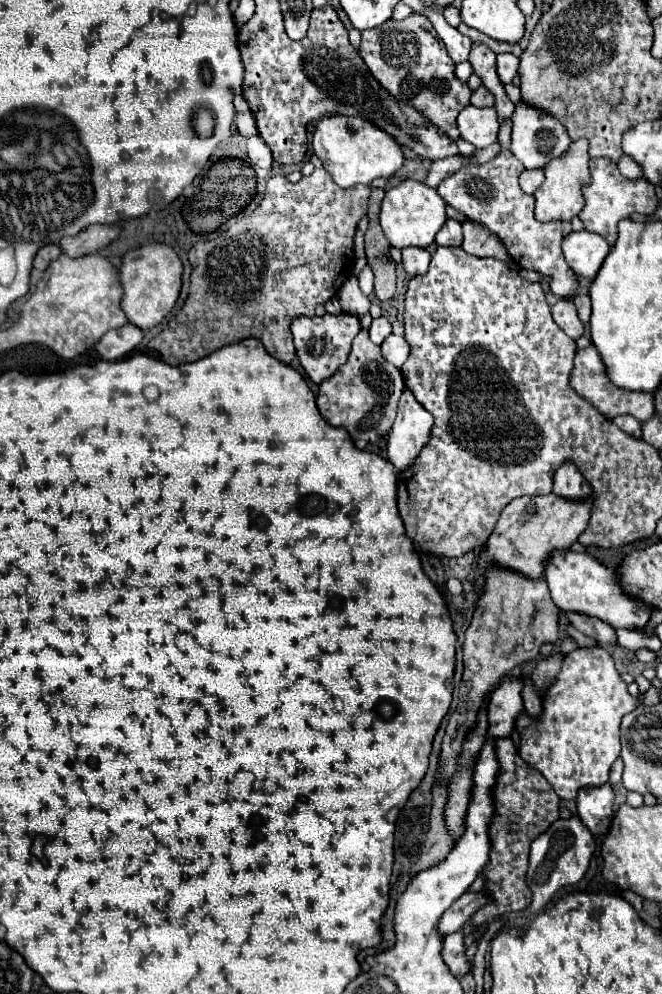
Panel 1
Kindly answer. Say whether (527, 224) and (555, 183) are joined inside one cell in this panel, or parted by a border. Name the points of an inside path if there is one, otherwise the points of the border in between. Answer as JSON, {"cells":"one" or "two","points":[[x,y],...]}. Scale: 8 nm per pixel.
{"cells":"two","points":[[534,195],[535,217],[540,222],[562,221],[563,223]]}

